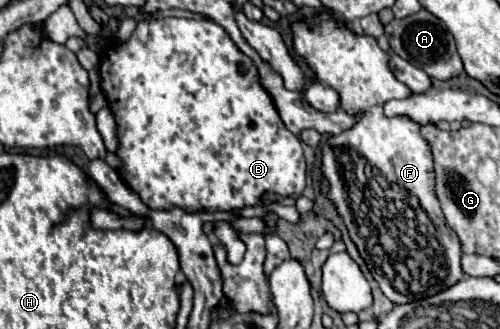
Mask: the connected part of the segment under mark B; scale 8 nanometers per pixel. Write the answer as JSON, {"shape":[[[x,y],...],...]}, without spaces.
{"shape":[[[164,18],[164,20],[152,20],[152,22],[138,22],[132,38],[126,44],[110,44],[100,52],[100,80],[102,90],[106,94],[106,100],[110,102],[110,110],[114,112],[116,124],[118,124],[118,136],[120,136],[120,148],[118,156],[122,158],[122,170],[120,174],[136,192],[140,192],[140,198],[150,208],[184,208],[186,212],[230,212],[234,208],[242,206],[254,206],[260,202],[264,192],[276,192],[280,196],[300,196],[306,184],[306,160],[302,154],[302,142],[296,134],[288,132],[272,104],[272,98],[264,88],[260,88],[258,72],[248,56],[244,56],[236,44],[230,40],[230,36],[212,20],[192,20],[192,18]]]}

